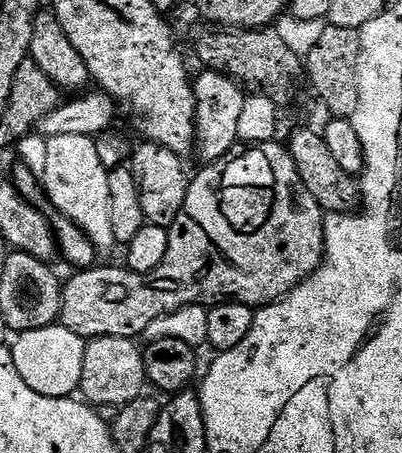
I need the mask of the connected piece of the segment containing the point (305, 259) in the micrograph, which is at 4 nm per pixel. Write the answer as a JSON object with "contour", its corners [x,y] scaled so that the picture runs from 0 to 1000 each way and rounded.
{"contour":[[[692,309],[662,311],[647,320],[622,325],[595,316],[550,351],[507,362],[502,366],[505,375],[488,391],[483,384],[473,393],[465,428],[460,430],[460,457],[450,457],[450,475],[440,475],[440,483],[415,510],[420,554],[410,554],[410,572],[400,581],[400,589],[391,589],[368,603],[331,603],[313,589],[274,594],[271,587],[251,587],[254,583],[249,583],[244,589],[189,600],[184,605],[189,611],[177,611],[169,620],[164,614],[157,629],[157,682],[147,691],[152,715],[209,748],[229,744],[323,744],[336,748],[356,737],[361,722],[371,722],[371,713],[381,713],[381,704],[400,704],[400,695],[420,695],[450,678],[470,678],[473,673],[522,678],[557,673],[562,664],[587,664],[602,673],[627,678],[674,673],[684,664],[699,662],[711,647],[729,642],[759,614],[784,603],[794,583],[803,578],[803,539],[808,536],[803,492],[808,472],[803,459],[789,448],[789,439],[779,439],[779,430],[769,430],[769,413],[759,413],[759,404],[749,404],[749,386],[739,386],[739,369],[724,349],[721,327],[711,318],[694,318]]]}

